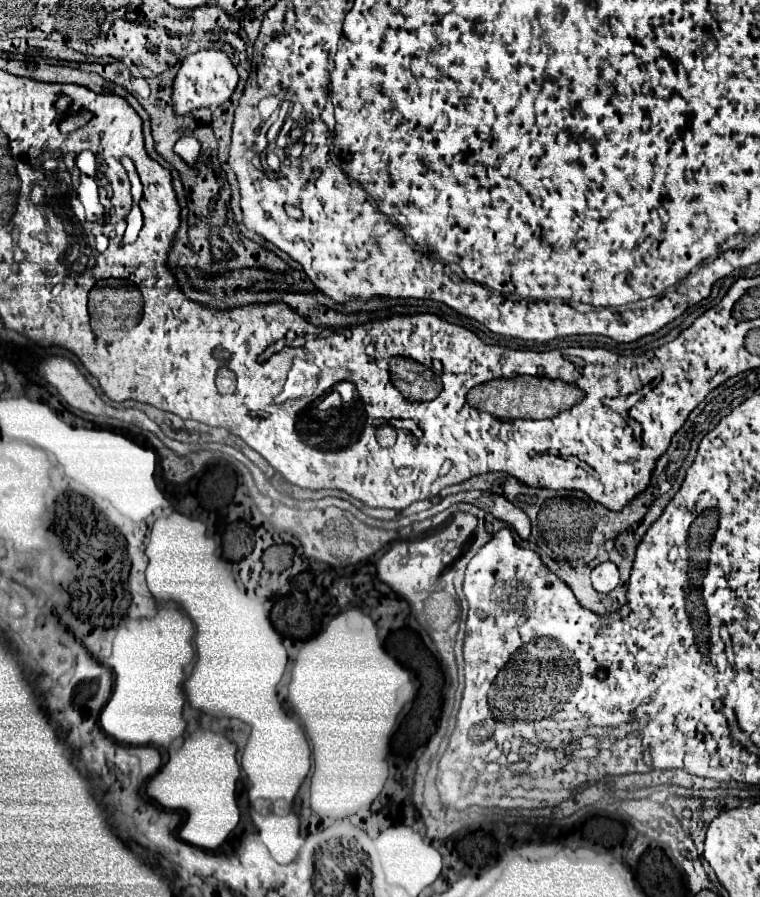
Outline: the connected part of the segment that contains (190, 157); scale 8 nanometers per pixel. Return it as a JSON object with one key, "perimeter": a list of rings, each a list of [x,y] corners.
{"perimeter":[[[180,138],[174,146],[174,152],[182,156],[188,164],[194,164],[194,160],[200,154],[200,142],[196,138]]]}

